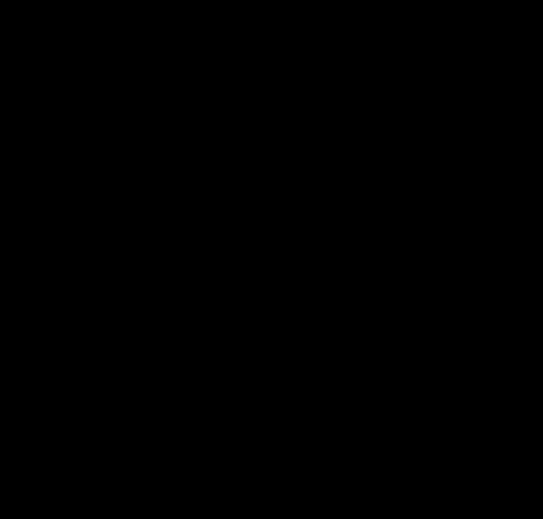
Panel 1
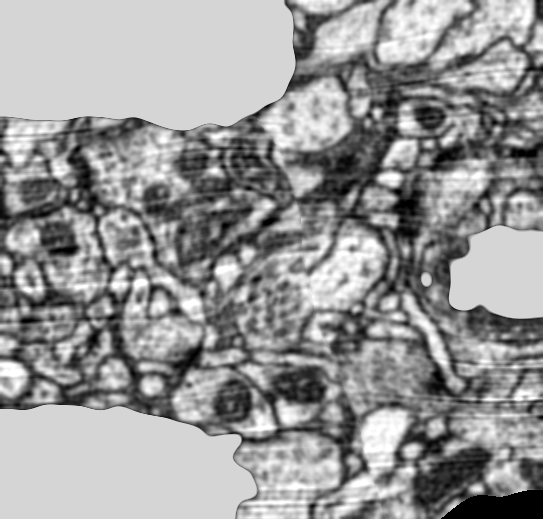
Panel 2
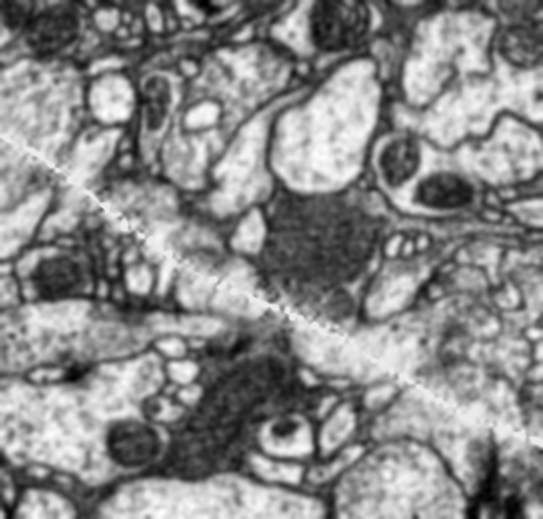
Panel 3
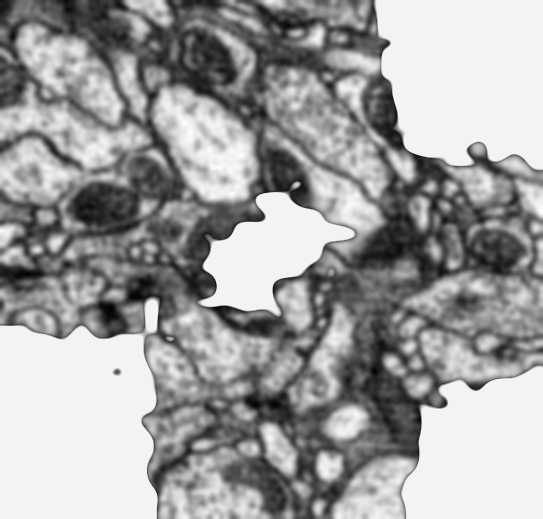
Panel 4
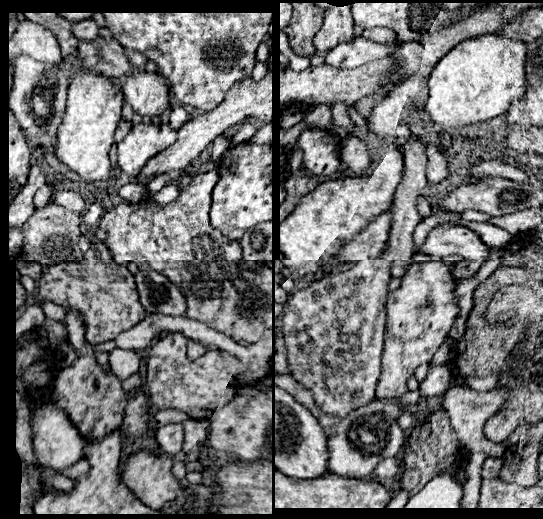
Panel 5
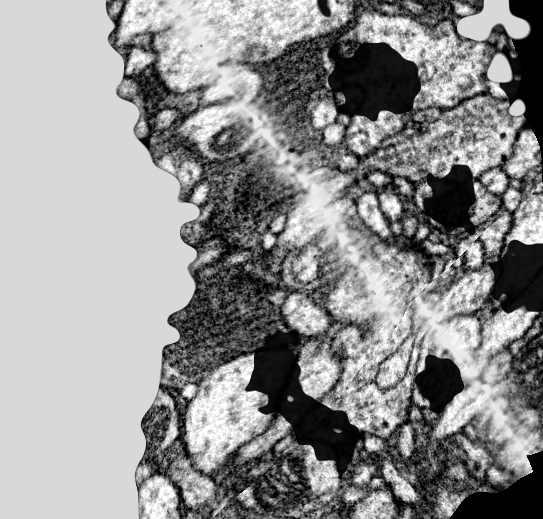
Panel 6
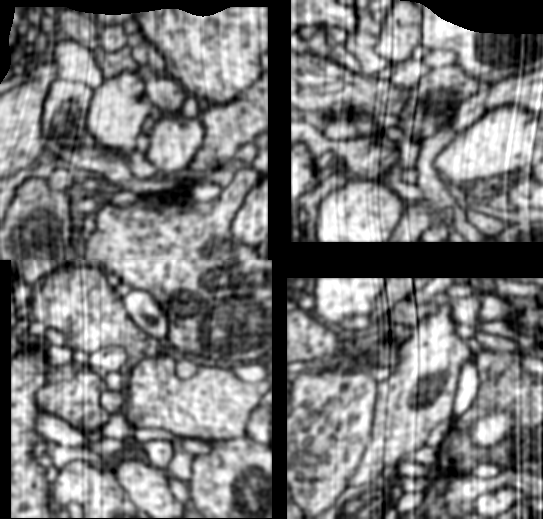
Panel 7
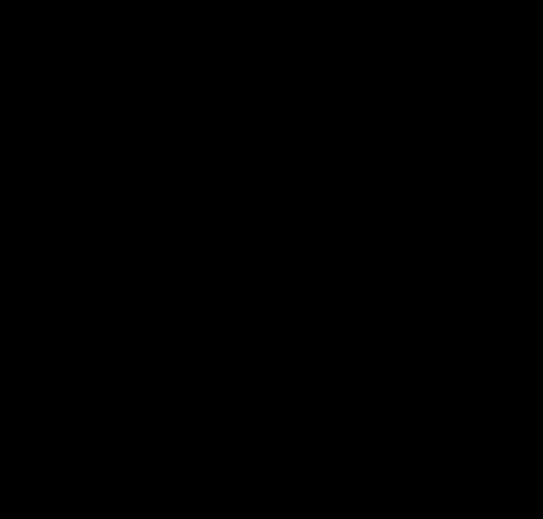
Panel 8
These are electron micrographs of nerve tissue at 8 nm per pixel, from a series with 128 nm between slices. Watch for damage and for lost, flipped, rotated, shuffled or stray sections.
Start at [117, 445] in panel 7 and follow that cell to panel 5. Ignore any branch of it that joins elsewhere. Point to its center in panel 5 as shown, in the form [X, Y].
[83, 468]

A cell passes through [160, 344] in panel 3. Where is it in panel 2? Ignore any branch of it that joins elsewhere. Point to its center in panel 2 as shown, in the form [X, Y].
[161, 304]

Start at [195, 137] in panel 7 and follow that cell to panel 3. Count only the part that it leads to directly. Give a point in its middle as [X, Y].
[114, 98]

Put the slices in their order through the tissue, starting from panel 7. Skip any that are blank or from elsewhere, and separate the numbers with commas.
7, 5, 2, 6, 3, 4

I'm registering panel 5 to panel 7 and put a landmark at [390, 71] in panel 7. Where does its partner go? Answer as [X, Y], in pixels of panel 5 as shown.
[330, 57]

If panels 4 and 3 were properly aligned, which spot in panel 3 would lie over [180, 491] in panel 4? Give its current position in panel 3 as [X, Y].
[435, 480]

